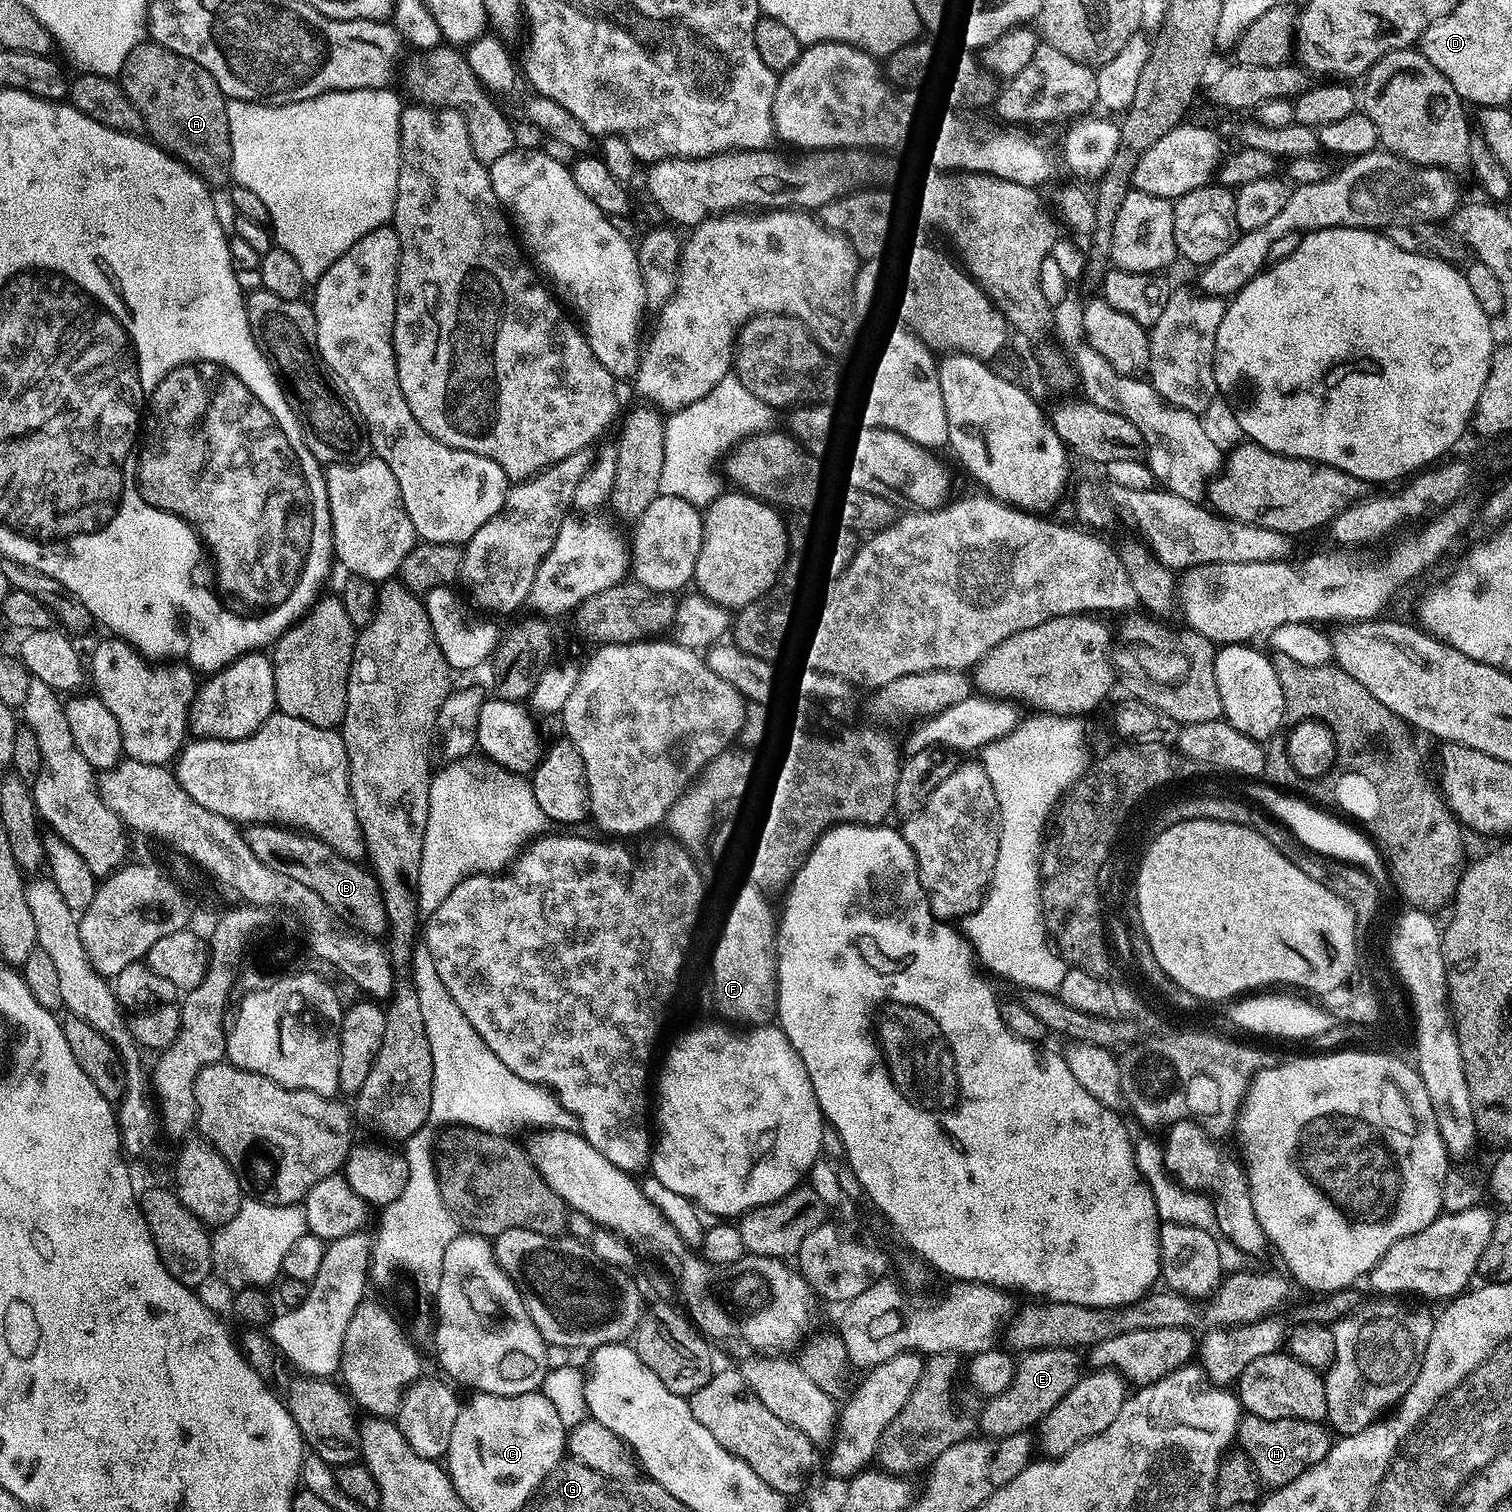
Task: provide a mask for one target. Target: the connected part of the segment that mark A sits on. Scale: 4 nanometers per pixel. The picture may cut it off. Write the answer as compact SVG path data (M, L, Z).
M142 42L126 54L118 83L126 98L134 102L138 114L142 114L147 135L155 143L197 172L205 184L229 183L232 147L226 118L228 100L208 71L202 70L198 62L174 54L174 50L166 50L161 44Z

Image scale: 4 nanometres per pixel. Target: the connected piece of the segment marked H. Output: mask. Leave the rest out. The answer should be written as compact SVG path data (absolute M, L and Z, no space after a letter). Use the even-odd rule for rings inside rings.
M1245 1415L1241 1419L1238 1433L1239 1447L1250 1458L1254 1468L1258 1470L1261 1485L1271 1486L1273 1489L1294 1482L1298 1474L1322 1462L1322 1458L1326 1458L1333 1443L1333 1433L1323 1423L1314 1420L1291 1420L1290 1418L1271 1420Z

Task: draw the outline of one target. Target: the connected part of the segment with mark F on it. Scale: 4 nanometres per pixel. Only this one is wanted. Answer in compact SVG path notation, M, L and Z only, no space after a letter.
M541 834L531 841L508 864L506 870L501 870L495 874L481 874L479 876L471 876L462 882L458 882L458 886L454 886L454 890L450 890L450 894L446 894L446 902L442 902L442 906L438 906L438 910L434 910L427 917L426 923L422 928L422 944L426 949L426 955L434 958L434 970L438 970L438 978L442 978L442 986L446 986L446 990L450 994L450 998L454 998L454 1002L458 1002L458 1010L462 1010L462 1014L466 1014L466 1022L470 1022L470 1026L474 1026L476 1033L482 1038L482 1042L486 1042L486 1046L490 1046L490 1050L494 1050L494 1054L502 1062L502 1066L506 1066L514 1074L518 1074L518 1078L522 1078L531 1084L538 1084L548 1089L553 1096L559 1101L561 1107L568 1112L569 1117L574 1118L580 1125L578 1131L580 1135L586 1138L586 1142L590 1142L590 1146L594 1146L594 1150L598 1150L598 1154L602 1154L606 1158L610 1158L610 1162L614 1162L614 1166L618 1166L622 1171L629 1174L637 1174L649 1167L653 1162L654 1153L654 1132L648 1129L648 1120L650 1124L650 1108L648 1112L648 1075L652 1072L652 1055L656 1052L656 1043L660 1040L660 1035L664 1032L664 1027L671 1022L675 1016L684 1016L687 1012L709 1012L709 1017L719 1017L721 1021L731 1022L736 1026L768 1026L777 1019L776 1015L776 961L778 959L778 920L774 915L774 908L764 908L764 900L760 900L760 892L756 892L756 888L748 888L748 892L735 893L736 901L728 908L728 913L724 916L724 921L719 924L716 920L704 920L704 911L707 910L708 904L704 901L704 880L700 877L700 872L696 869L696 864L692 861L692 856L683 848L685 845L679 839L668 836L656 836L653 840L641 839L637 846L636 852L631 852L624 842L608 842L612 844L603 844L600 840L587 840L584 836L548 836L549 834Z

